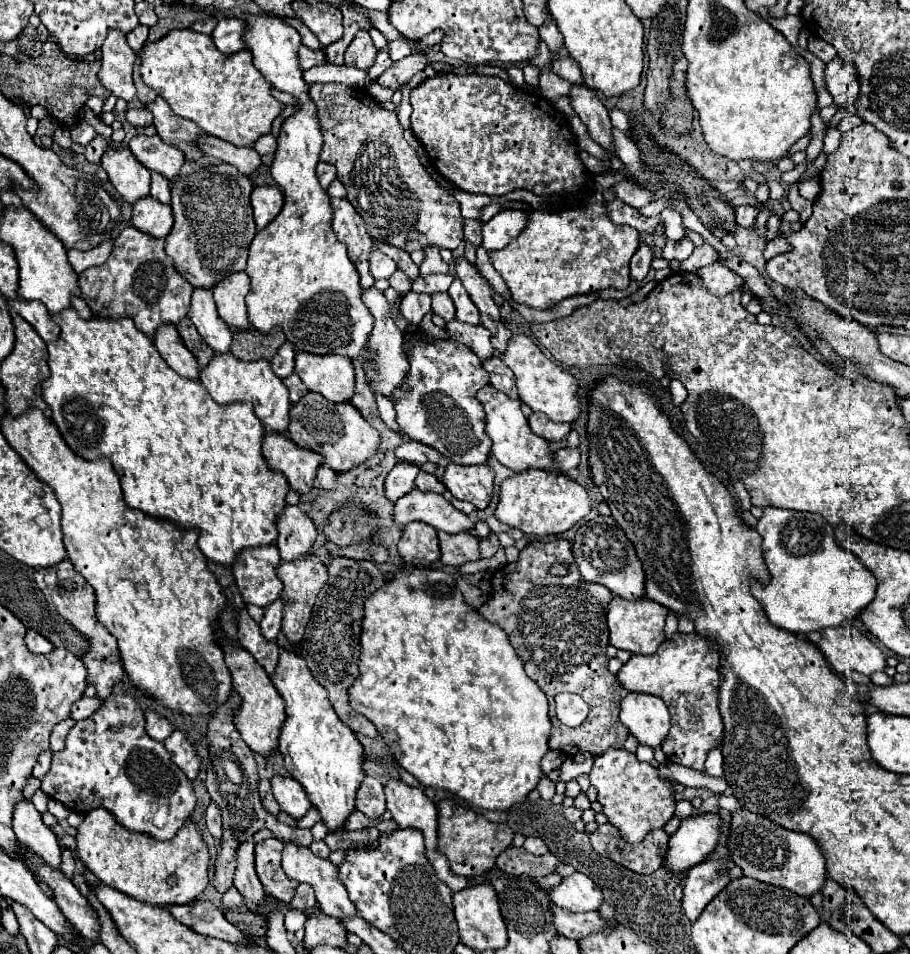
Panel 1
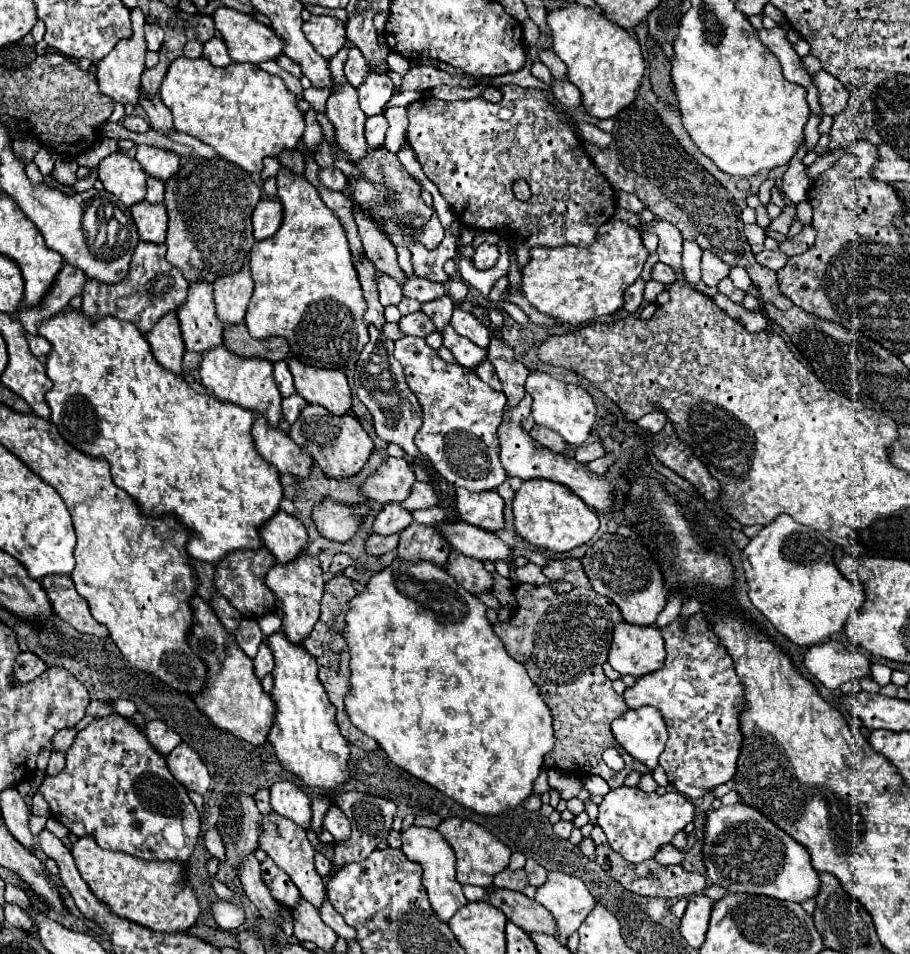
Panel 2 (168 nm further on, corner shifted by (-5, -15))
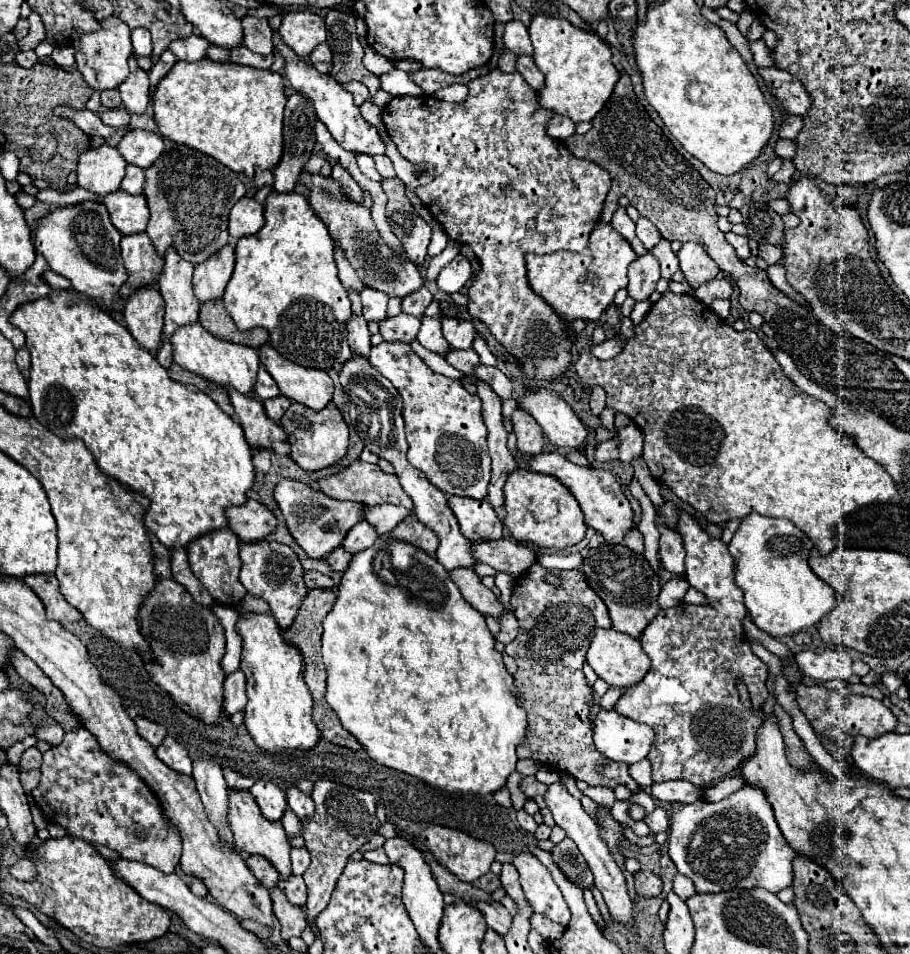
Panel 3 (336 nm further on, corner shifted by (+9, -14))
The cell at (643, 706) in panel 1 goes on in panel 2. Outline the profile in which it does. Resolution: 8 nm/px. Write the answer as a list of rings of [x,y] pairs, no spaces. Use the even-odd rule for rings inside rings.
[[[639,707],[627,711],[611,723],[617,743],[639,763],[649,769],[657,767],[657,759],[667,743],[665,719],[655,707]]]

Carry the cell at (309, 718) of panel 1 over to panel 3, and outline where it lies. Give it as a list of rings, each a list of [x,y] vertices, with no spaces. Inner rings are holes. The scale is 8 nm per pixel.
[[[241,614],[235,624],[237,634],[243,640],[241,670],[247,678],[247,698],[243,724],[249,730],[257,746],[269,752],[277,750],[309,750],[319,740],[319,730],[311,720],[313,698],[303,680],[303,656],[287,644],[281,636],[281,628],[275,618],[265,614]]]

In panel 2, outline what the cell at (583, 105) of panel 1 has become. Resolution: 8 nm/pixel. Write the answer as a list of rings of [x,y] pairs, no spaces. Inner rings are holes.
[[[555,81],[555,85],[553,85],[553,95],[555,95],[555,99],[557,99],[565,109],[569,109],[569,111],[573,111],[573,109],[577,109],[577,107],[583,105],[583,101],[581,101],[581,91],[579,91],[573,83],[569,83],[569,81]]]

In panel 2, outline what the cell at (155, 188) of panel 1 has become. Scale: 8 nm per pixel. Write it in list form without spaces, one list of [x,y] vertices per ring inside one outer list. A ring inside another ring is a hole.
[[[147,177],[147,203],[163,203],[163,193],[165,193],[165,185],[159,179]]]

